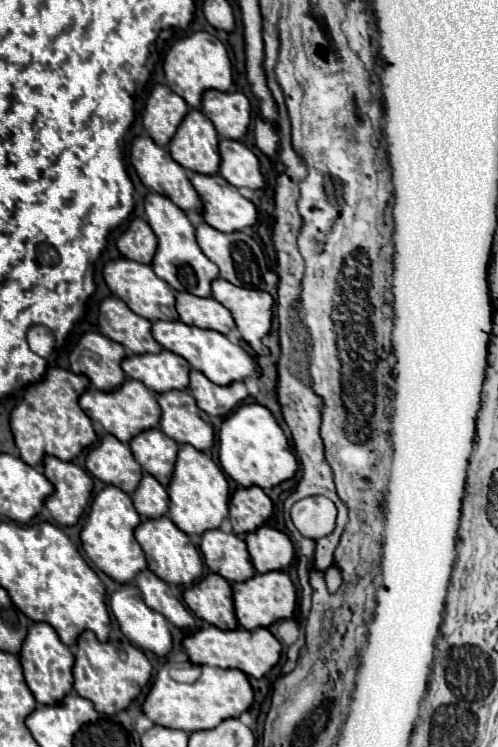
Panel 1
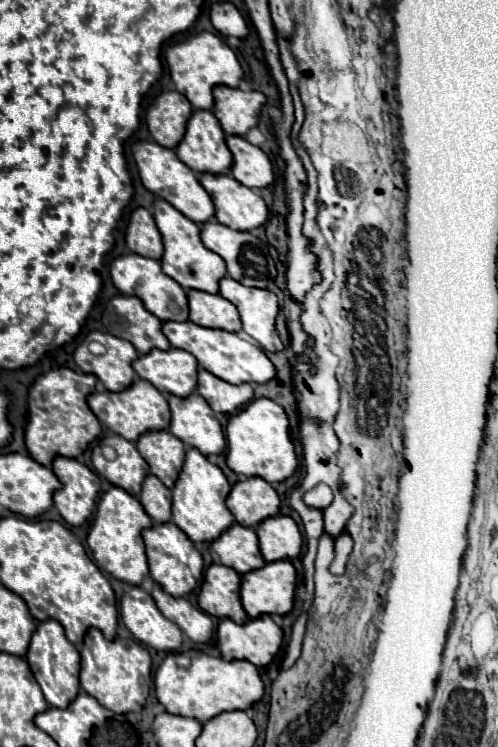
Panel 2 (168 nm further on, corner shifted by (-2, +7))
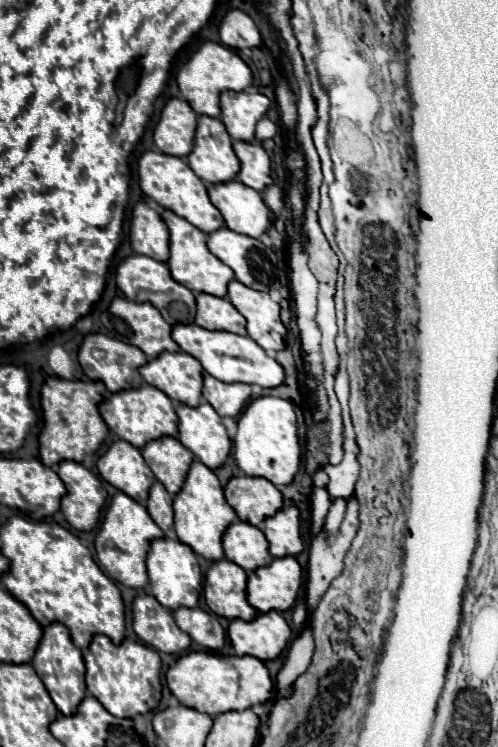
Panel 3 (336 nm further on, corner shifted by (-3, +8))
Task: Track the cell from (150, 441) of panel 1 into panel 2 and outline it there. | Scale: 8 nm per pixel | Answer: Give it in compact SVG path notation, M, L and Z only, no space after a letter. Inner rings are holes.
M149 430L139 436L137 450L149 464L151 472L167 486L173 488L177 474L183 466L185 444L169 430Z

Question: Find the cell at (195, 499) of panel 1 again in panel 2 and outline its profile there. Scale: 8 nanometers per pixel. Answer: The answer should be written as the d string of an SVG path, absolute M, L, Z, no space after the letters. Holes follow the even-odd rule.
M187 448L185 462L179 472L179 478L173 486L173 522L193 540L193 542L211 542L215 540L223 530L227 530L233 524L233 514L225 506L225 498L229 494L231 486L223 474L223 470L209 462L207 456L203 456L195 448Z

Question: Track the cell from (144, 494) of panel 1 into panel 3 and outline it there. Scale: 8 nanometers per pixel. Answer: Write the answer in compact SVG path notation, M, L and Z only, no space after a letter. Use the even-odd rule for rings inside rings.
M154 483L150 489L150 497L146 503L146 509L150 513L150 517L156 521L156 525L162 531L168 531L174 523L174 511L172 511L172 497L168 495L168 491L164 489L162 483Z

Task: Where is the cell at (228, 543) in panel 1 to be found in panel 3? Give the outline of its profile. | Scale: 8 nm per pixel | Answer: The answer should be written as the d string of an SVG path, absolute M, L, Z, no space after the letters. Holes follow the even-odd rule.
M236 521L224 533L224 553L246 571L264 567L272 561L264 533L244 521Z

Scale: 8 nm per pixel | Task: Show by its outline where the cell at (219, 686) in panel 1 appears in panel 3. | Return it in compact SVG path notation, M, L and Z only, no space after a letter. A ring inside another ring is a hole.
M192 651L180 657L166 673L166 683L170 691L186 707L194 707L208 715L218 715L226 711L244 711L258 703L266 703L272 697L272 677L268 667L250 655L226 657L218 653Z

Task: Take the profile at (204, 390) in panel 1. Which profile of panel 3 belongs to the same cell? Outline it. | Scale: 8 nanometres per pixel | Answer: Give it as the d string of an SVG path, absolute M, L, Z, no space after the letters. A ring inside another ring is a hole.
M208 373L204 375L202 397L216 409L220 417L236 417L246 407L252 387L246 383L222 383Z

